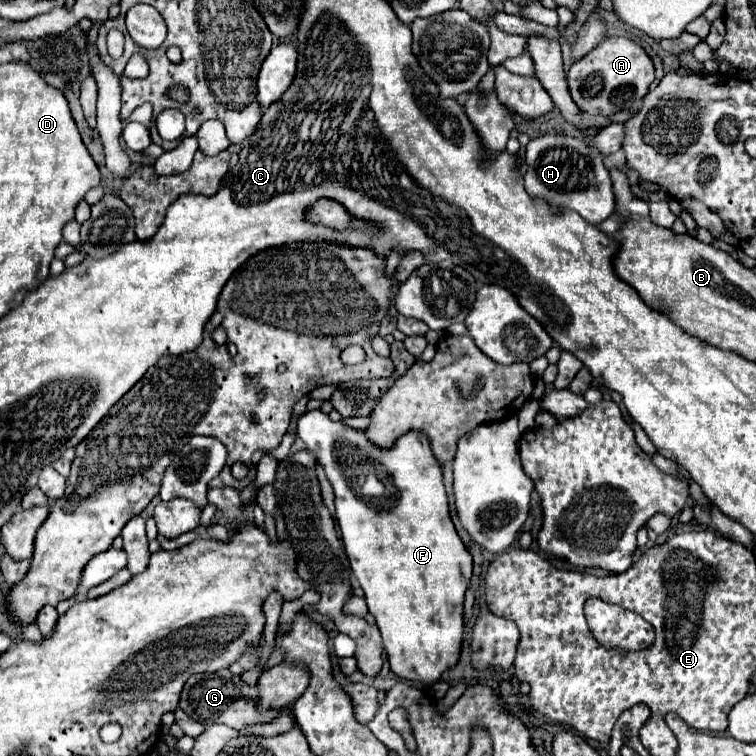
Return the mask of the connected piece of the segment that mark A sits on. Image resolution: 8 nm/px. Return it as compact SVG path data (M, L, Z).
M606 37L586 57L576 61L568 71L568 85L574 103L590 113L610 117L624 109L630 109L636 97L644 97L654 81L654 65L646 51L630 39Z

